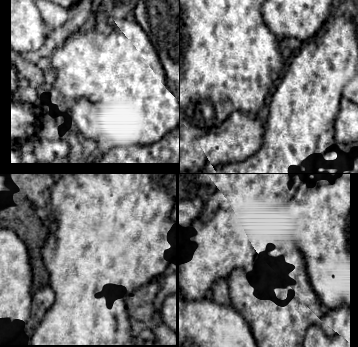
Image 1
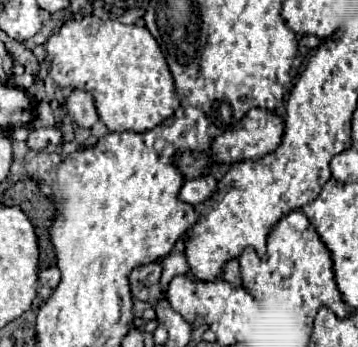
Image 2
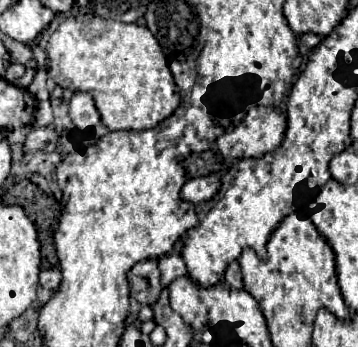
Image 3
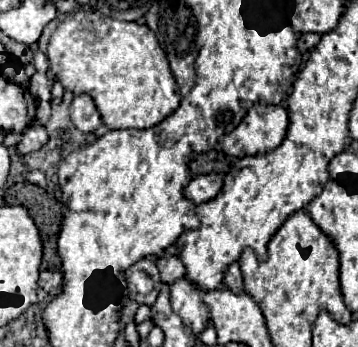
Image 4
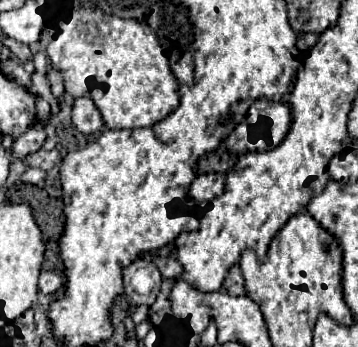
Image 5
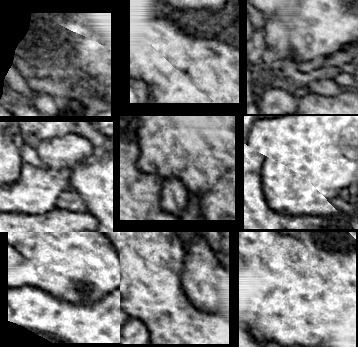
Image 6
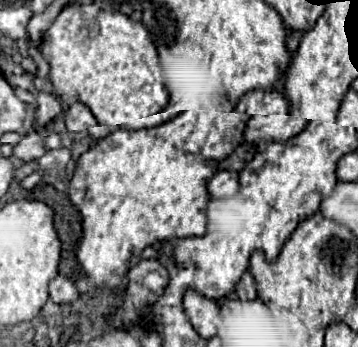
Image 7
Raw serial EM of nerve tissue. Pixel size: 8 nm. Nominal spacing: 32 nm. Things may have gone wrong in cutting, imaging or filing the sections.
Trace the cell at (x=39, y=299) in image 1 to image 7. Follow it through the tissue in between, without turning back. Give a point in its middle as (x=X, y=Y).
(x=61, y=292)

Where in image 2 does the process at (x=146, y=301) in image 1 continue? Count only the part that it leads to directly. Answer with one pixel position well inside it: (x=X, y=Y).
(x=145, y=282)

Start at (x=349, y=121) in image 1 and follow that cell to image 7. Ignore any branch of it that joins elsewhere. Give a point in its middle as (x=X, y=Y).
(x=357, y=117)

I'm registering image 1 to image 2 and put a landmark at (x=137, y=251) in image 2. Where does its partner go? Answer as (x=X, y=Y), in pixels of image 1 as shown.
(x=131, y=271)

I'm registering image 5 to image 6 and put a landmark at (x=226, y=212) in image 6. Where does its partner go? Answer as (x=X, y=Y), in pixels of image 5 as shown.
(x=204, y=131)

